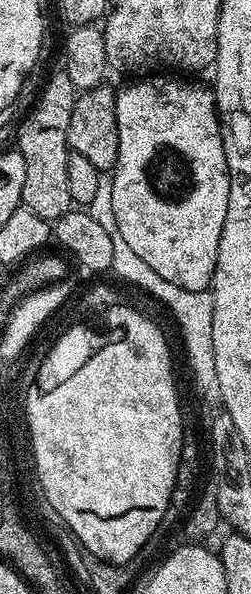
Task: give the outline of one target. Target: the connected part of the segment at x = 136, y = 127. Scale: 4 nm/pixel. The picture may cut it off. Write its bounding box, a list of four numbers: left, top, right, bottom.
[111,77,230,291]

